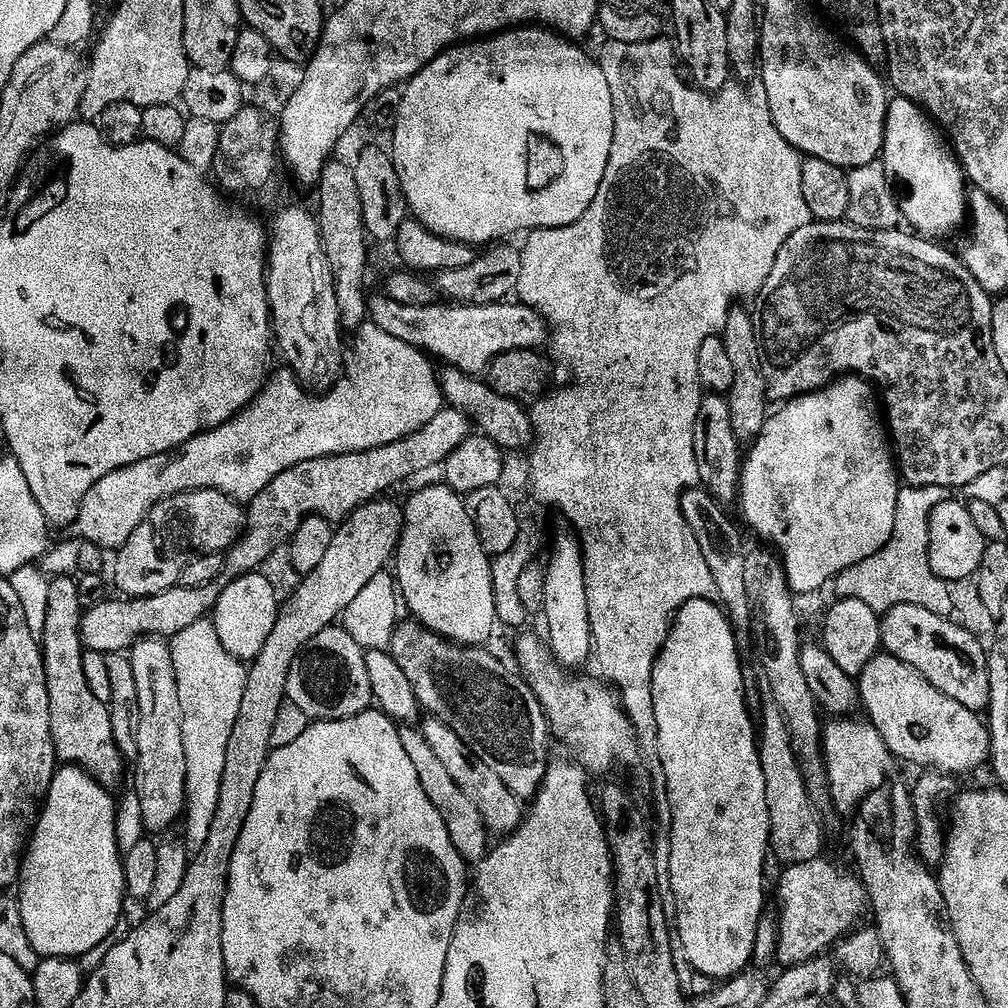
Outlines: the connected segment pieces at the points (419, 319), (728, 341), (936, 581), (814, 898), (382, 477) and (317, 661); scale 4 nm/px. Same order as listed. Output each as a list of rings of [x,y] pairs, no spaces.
[[[375,294],[368,297],[368,314],[370,322],[378,326],[378,330],[386,330],[386,334],[394,334],[394,338],[402,338],[410,346],[420,349],[421,352],[437,361],[443,362],[447,367],[457,368],[469,374],[480,374],[487,369],[494,358],[507,352],[530,348],[539,349],[540,343],[547,341],[550,328],[543,316],[523,302],[501,302],[498,304],[461,304],[459,302],[433,302],[426,306],[413,304],[399,304],[391,300],[387,294]]]
[[[733,307],[722,333],[726,354],[730,354],[730,362],[734,366],[734,386],[726,393],[726,399],[730,406],[730,418],[734,426],[734,434],[741,442],[751,442],[760,437],[764,423],[768,421],[770,397],[766,378],[762,374],[758,324],[753,313],[751,316],[746,309],[740,307]]]
[[[938,486],[914,488],[901,487],[898,494],[898,510],[894,518],[894,534],[890,542],[878,554],[858,562],[846,569],[834,581],[836,596],[846,600],[866,602],[878,614],[899,604],[917,604],[939,616],[945,616],[949,609],[948,592],[944,586],[948,582],[942,579],[930,566],[928,547],[930,546],[930,514],[946,499],[949,489]]]
[[[827,858],[790,864],[780,876],[780,940],[776,955],[784,966],[815,960],[857,927],[856,919],[869,907],[864,881],[855,871],[843,872]]]
[[[447,406],[440,409],[422,430],[414,430],[406,438],[398,442],[390,442],[386,446],[371,448],[365,452],[347,452],[341,456],[323,456],[314,458],[310,462],[298,462],[298,466],[290,466],[290,470],[282,470],[262,494],[258,494],[246,508],[246,531],[240,539],[228,549],[224,562],[224,570],[218,574],[210,583],[201,588],[183,588],[177,586],[166,590],[157,596],[146,596],[143,598],[119,598],[111,600],[105,598],[100,603],[91,605],[80,617],[80,637],[84,640],[85,649],[89,652],[127,653],[139,640],[145,638],[171,638],[176,636],[186,626],[194,626],[194,622],[205,619],[215,609],[227,588],[240,576],[247,576],[255,573],[259,564],[264,564],[271,558],[272,552],[276,552],[280,547],[287,545],[291,541],[293,534],[298,530],[300,523],[308,516],[320,516],[324,520],[333,522],[343,522],[348,519],[348,515],[354,510],[358,510],[363,504],[369,504],[371,500],[383,497],[391,488],[399,486],[403,480],[408,480],[411,476],[416,476],[419,472],[428,472],[431,468],[439,469],[466,438],[473,435],[474,425],[464,412],[459,412],[456,408]]]
[[[333,626],[322,630],[322,634],[318,634],[313,640],[308,643],[303,650],[298,654],[298,658],[294,658],[294,666],[290,666],[290,678],[288,679],[288,699],[294,702],[294,706],[299,706],[300,709],[306,710],[306,714],[316,722],[322,720],[345,720],[351,716],[360,716],[364,712],[369,711],[373,707],[374,701],[370,686],[370,675],[367,673],[366,662],[364,661],[365,650],[360,648],[358,642],[351,637],[348,632],[345,632],[343,627]]]

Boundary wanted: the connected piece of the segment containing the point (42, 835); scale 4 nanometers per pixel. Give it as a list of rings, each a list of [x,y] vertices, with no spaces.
[[[57,767],[56,776],[48,788],[48,796],[44,799],[44,807],[40,809],[40,818],[32,829],[18,881],[22,923],[26,925],[30,946],[34,946],[42,958],[81,958],[87,952],[94,951],[99,944],[107,945],[113,939],[112,931],[120,924],[126,901],[124,856],[119,850],[118,835],[115,834],[117,801],[112,800],[112,796],[109,789],[103,788],[83,768]]]

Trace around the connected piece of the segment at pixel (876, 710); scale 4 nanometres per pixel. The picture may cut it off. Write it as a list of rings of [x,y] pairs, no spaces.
[[[887,654],[875,656],[860,672],[858,687],[860,704],[868,711],[867,719],[882,734],[897,761],[909,760],[912,764],[921,764],[924,770],[932,769],[941,774],[972,772],[989,763],[992,754],[989,725],[977,713],[962,706],[962,702],[954,702],[954,698],[942,694],[942,690],[935,688],[921,672],[906,662]]]

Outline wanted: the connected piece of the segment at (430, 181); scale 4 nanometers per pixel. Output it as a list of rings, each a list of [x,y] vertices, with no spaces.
[[[547,26],[509,28],[487,38],[449,48],[403,85],[404,97],[402,110],[398,110],[398,126],[390,133],[390,155],[415,220],[448,240],[488,246],[503,241],[500,240],[503,236],[512,236],[515,232],[527,234],[538,228],[565,228],[578,222],[578,218],[590,210],[594,198],[598,198],[598,190],[602,186],[602,178],[606,178],[606,166],[610,162],[610,146],[614,142],[614,98],[610,98],[610,82],[606,82],[600,63],[593,57],[591,60],[582,49],[572,44],[575,43],[569,37],[561,36]]]

